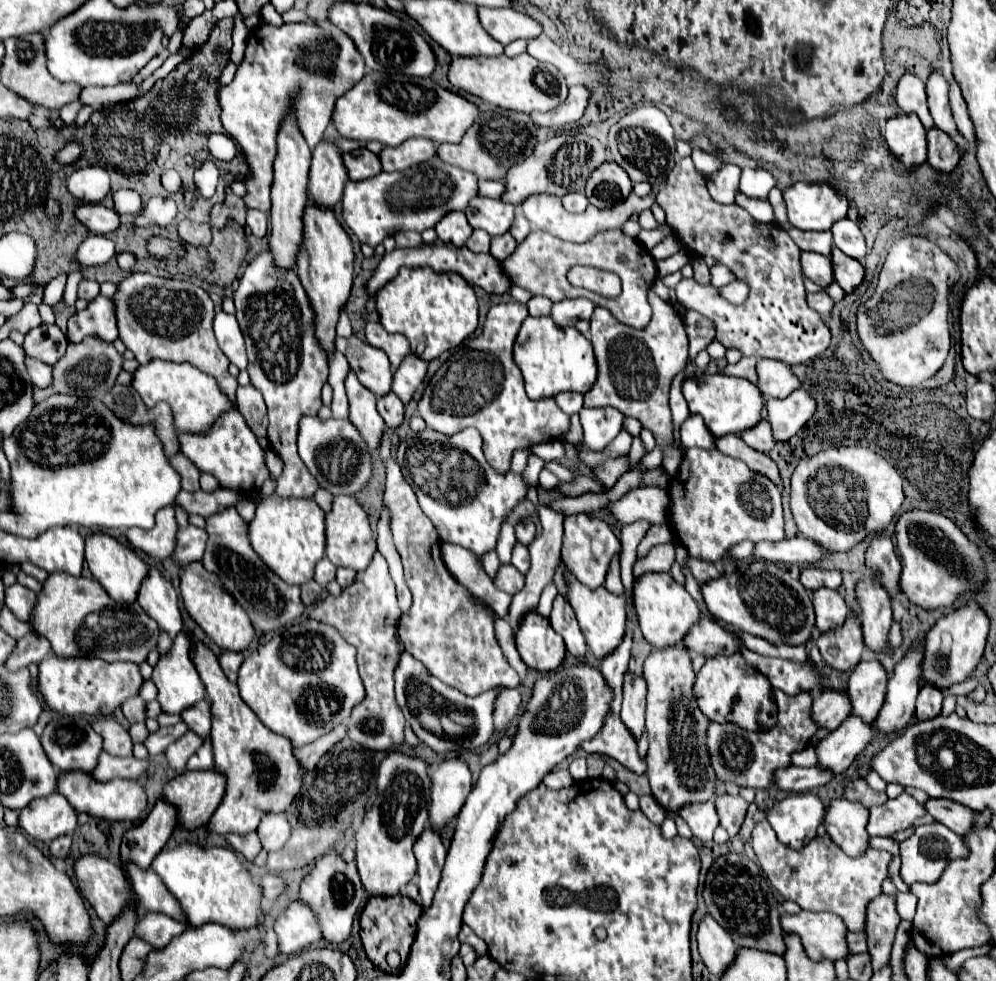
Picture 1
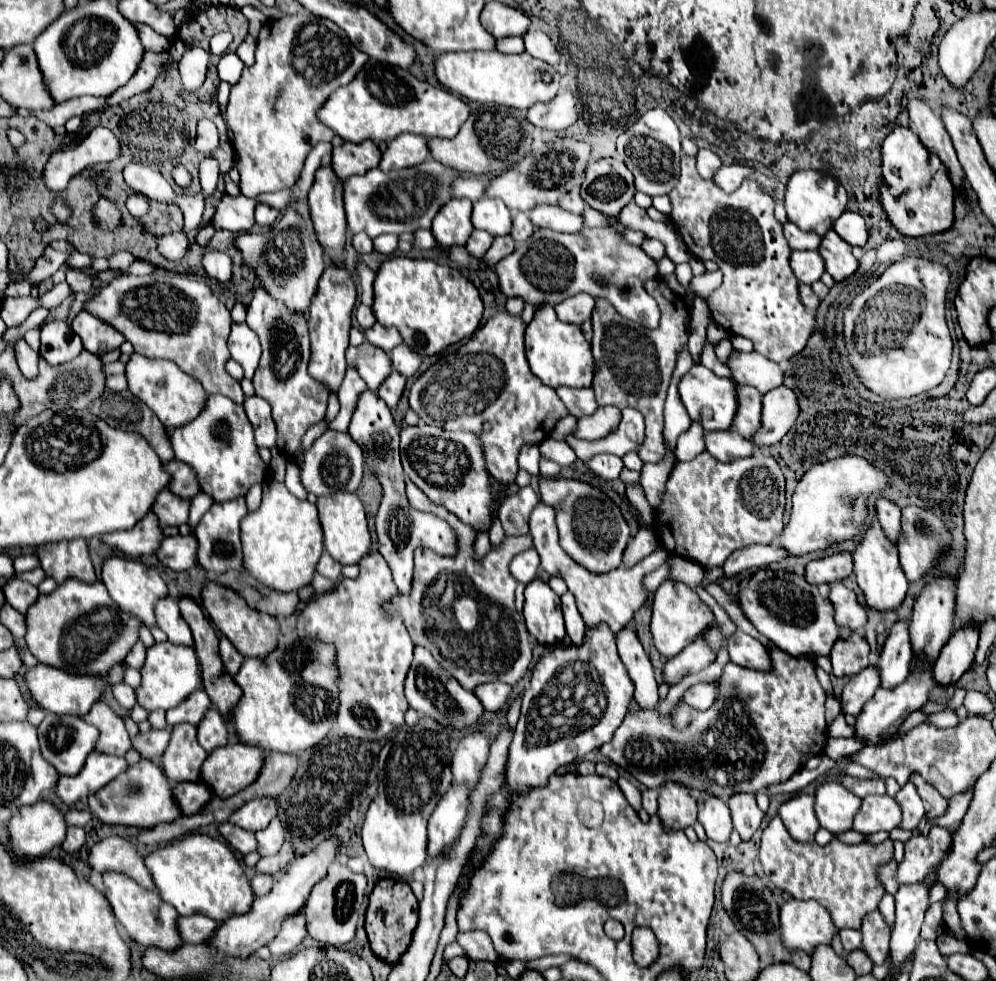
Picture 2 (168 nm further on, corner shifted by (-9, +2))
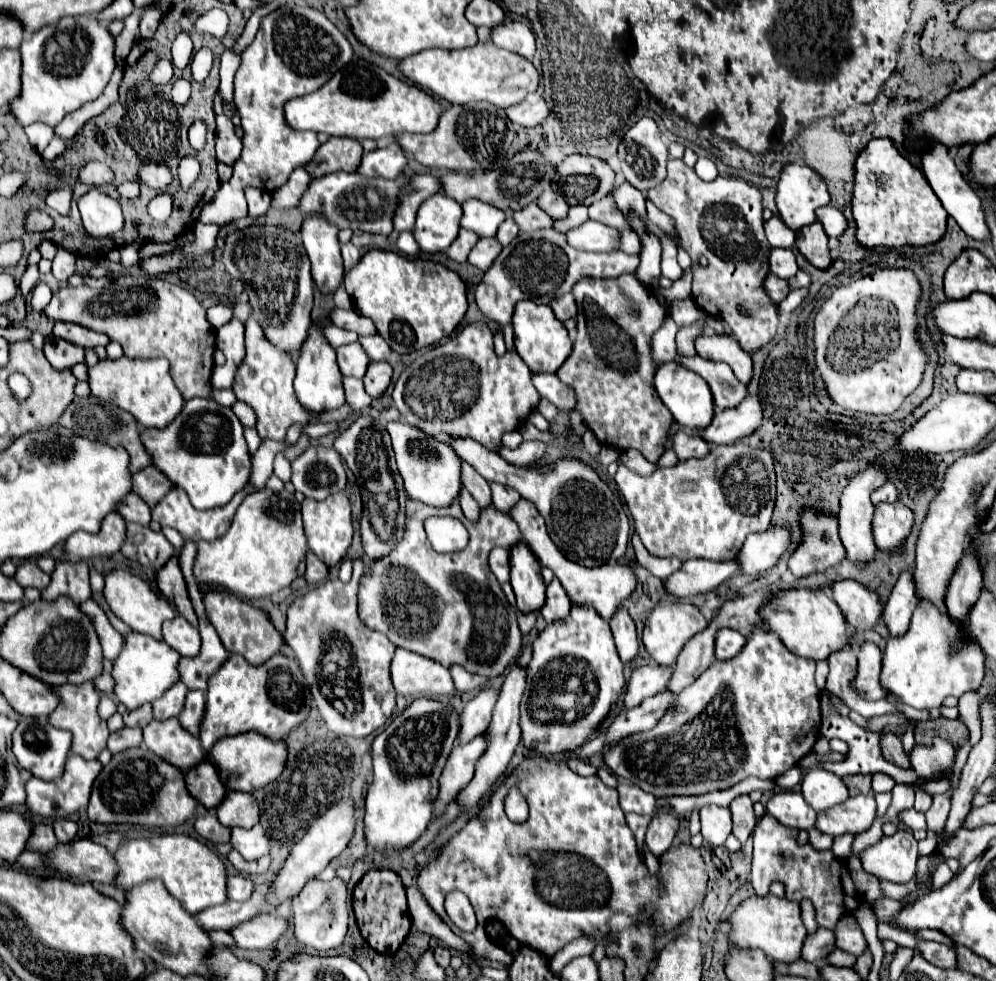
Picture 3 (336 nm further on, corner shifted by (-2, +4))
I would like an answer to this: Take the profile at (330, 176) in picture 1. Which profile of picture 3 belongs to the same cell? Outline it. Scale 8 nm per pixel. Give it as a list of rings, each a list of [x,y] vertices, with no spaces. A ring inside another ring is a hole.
[[[308,218],[304,220],[300,234],[312,262],[312,280],[316,288],[322,294],[334,294],[344,276],[338,230],[328,226],[324,218]]]

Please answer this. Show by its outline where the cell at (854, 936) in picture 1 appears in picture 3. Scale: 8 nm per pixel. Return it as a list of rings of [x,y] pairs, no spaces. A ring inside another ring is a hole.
[[[818,928],[814,934],[806,936],[800,958],[806,962],[816,962],[816,960],[824,960],[828,956],[828,952],[832,952],[832,950],[834,950],[832,930]]]

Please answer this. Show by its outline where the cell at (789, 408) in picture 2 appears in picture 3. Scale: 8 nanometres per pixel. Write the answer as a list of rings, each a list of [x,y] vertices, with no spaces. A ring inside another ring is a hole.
[[[746,396],[736,408],[716,412],[712,422],[698,434],[708,444],[732,444],[756,430],[762,422],[760,400],[756,396]]]

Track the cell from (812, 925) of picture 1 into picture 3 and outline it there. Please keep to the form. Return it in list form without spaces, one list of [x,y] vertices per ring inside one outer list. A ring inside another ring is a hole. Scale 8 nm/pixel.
[[[778,896],[746,898],[730,916],[730,944],[736,948],[762,950],[774,962],[794,962],[800,958],[800,946],[806,938],[806,928],[800,918],[800,904]]]

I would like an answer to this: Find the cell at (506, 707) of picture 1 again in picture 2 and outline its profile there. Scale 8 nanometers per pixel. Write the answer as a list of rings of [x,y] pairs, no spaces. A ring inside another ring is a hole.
[[[491,682],[491,684],[483,684],[479,688],[475,688],[475,696],[479,696],[481,704],[485,706],[485,710],[489,712],[497,712],[501,710],[511,696],[511,686],[501,684],[501,682]]]

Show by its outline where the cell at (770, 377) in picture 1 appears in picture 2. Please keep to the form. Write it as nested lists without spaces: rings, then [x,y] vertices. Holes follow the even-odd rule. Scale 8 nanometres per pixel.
[[[733,350],[727,366],[733,370],[733,378],[737,378],[739,384],[755,386],[761,394],[767,394],[769,390],[781,386],[785,380],[785,374],[779,364],[767,360],[757,352],[743,354]]]

